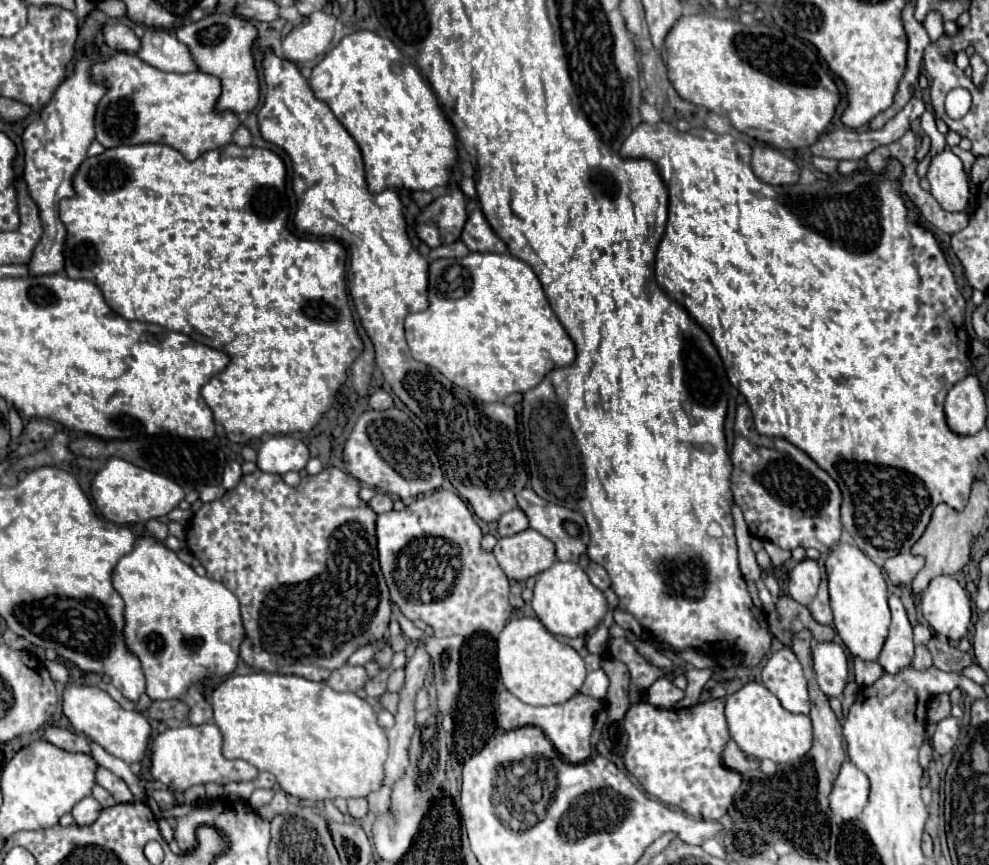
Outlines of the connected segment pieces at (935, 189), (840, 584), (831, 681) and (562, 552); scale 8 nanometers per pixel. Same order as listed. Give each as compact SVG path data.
M943 150L931 158L927 180L931 184L933 198L941 204L943 210L965 210L969 200L969 184L961 160L951 150Z
M839 542L825 560L831 608L835 616L835 630L851 656L865 662L877 662L887 640L887 628L891 624L891 612L887 606L887 584L881 576L881 568L873 564L857 546Z
M817 642L813 648L815 674L827 696L841 696L847 684L847 656L837 642Z
M523 488L521 492L517 492L515 498L517 498L519 508L529 518L529 526L533 530L541 532L545 538L549 538L555 544L557 558L577 562L589 544L589 532L587 532L587 524L585 524L583 516L579 512L573 512L569 508L563 508L563 506L557 506L557 504L551 504L551 502L539 498L531 488Z

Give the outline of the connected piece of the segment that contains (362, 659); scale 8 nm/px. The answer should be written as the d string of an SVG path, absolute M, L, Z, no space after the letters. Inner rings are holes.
M361 646L357 652L353 652L351 656L349 656L349 660L347 660L347 664L349 666L365 666L371 658L373 658L373 654L375 654L375 646Z

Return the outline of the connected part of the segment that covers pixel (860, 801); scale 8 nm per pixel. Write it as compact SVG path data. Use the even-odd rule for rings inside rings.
M845 760L829 794L829 808L835 820L855 820L867 804L867 794L867 776L861 770L857 770L857 766L853 766L849 760Z

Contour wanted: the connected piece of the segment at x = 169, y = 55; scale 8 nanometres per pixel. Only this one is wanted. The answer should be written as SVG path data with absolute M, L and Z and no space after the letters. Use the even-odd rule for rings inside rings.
M161 28L145 30L137 56L163 72L197 70L197 64L193 62L189 50L185 50L185 46L171 32L161 30Z

